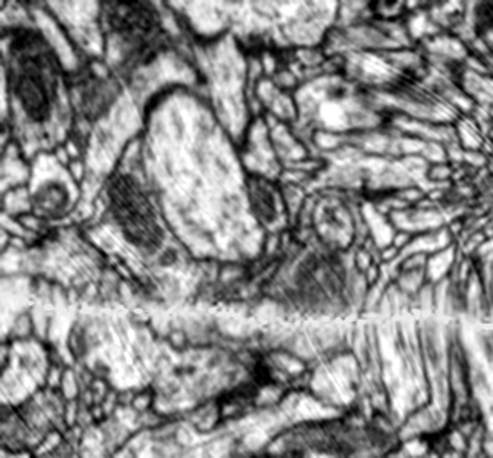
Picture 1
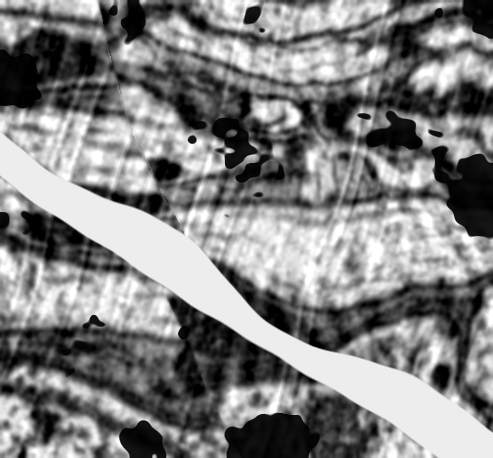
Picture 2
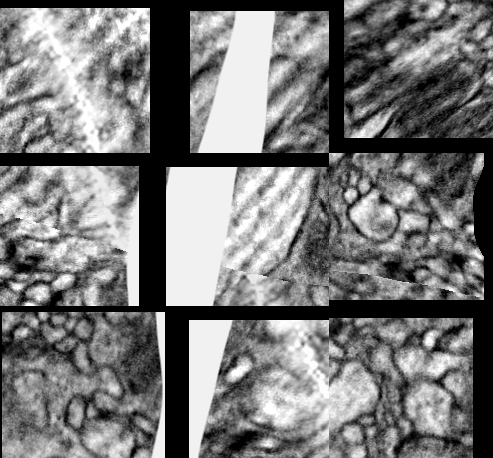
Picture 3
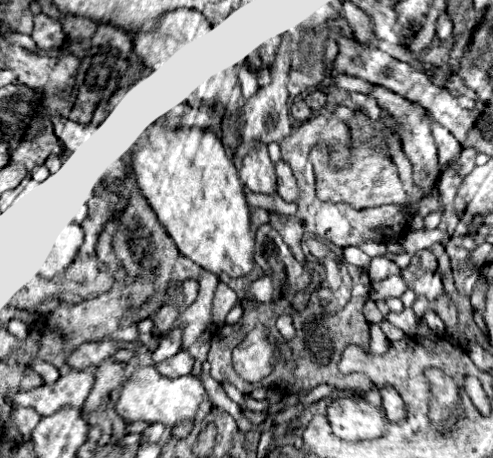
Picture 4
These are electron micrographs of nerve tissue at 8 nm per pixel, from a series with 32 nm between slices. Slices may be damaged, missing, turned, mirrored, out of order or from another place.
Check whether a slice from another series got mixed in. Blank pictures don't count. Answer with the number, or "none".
2

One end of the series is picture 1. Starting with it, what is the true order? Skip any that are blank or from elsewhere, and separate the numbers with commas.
1, 3, 4

